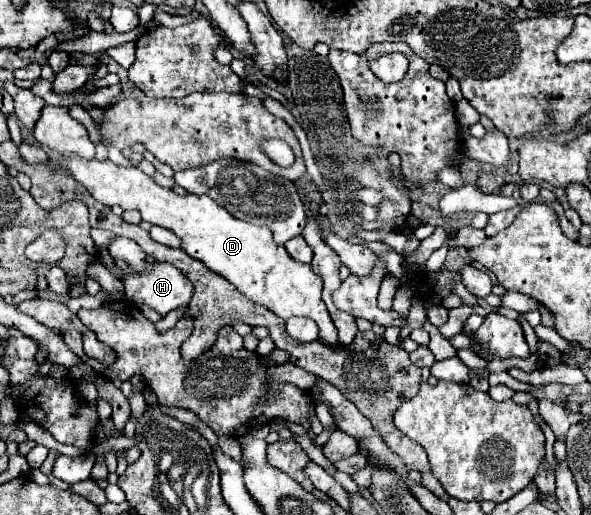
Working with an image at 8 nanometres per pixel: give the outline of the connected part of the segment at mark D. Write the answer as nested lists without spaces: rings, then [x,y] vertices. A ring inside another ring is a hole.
[[[61,156],[57,164],[71,176],[81,182],[95,200],[107,206],[121,206],[123,210],[139,210],[143,220],[173,230],[181,240],[181,248],[191,256],[201,260],[209,270],[227,278],[239,292],[251,298],[255,304],[265,306],[279,318],[305,316],[317,322],[319,340],[329,346],[339,346],[337,330],[327,314],[327,306],[321,298],[323,282],[311,270],[309,264],[295,262],[285,246],[275,244],[273,232],[267,226],[255,226],[243,222],[221,208],[209,196],[185,194],[179,196],[171,188],[159,186],[151,176],[143,174],[135,166],[117,166],[109,158],[107,160],[87,160],[81,156]]]

